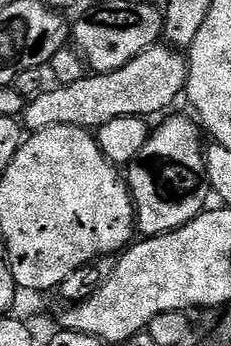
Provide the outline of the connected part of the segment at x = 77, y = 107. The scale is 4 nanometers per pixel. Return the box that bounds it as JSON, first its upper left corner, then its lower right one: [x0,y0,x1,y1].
[24,45,187,129]

